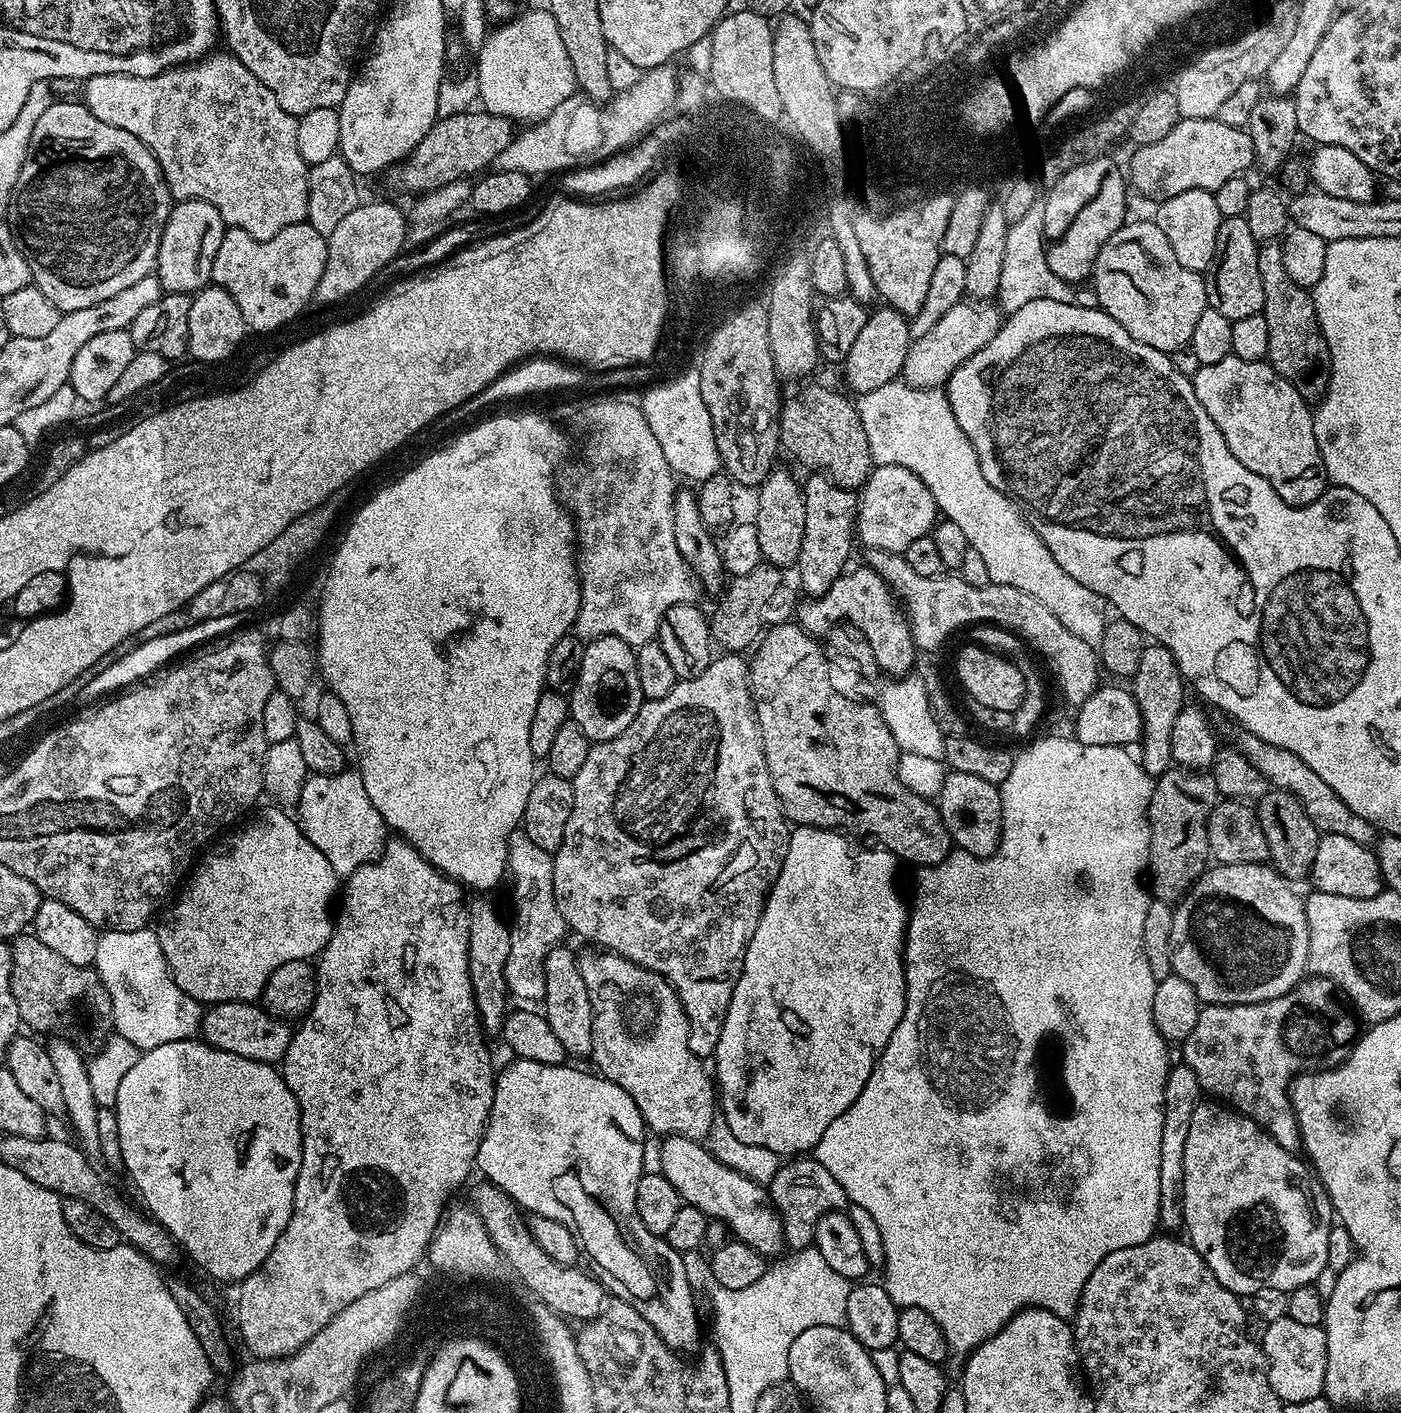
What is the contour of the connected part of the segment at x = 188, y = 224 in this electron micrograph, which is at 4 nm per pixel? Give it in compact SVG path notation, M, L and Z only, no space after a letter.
M182 200L173 203L172 213L168 216L162 230L158 246L158 258L154 275L160 280L160 287L165 293L182 292L195 294L212 279L214 254L222 246L226 225L222 214L210 202L205 200Z

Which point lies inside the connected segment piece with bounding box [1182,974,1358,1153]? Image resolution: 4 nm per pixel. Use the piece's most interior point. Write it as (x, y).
(1246, 1055)

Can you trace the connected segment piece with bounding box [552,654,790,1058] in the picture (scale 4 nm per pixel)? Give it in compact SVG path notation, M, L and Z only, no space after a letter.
M717 655L710 666L698 674L698 678L677 680L674 690L670 690L666 698L645 700L638 714L634 714L634 722L630 722L618 738L593 743L586 754L586 762L582 762L582 770L578 770L571 780L574 806L570 810L570 822L566 822L562 846L558 846L552 858L554 898L565 925L597 949L616 952L630 962L663 976L675 988L684 1007L690 1050L701 1058L716 1055L716 1047L722 1038L722 1022L726 1022L726 1010L730 1006L734 986L744 969L744 952L762 918L764 902L772 890L772 884L782 870L786 841L790 835L770 770L766 766L766 754L762 750L756 709L752 707L752 689L748 686L748 666L749 661L743 655Z

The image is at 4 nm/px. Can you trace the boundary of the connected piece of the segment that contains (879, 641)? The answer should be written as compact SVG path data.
M867 566L854 568L838 577L826 594L801 599L795 623L817 638L827 637L837 626L851 626L869 644L881 673L889 672L888 676L892 678L905 677L913 671L912 663L916 660L918 649L901 601L874 569Z

